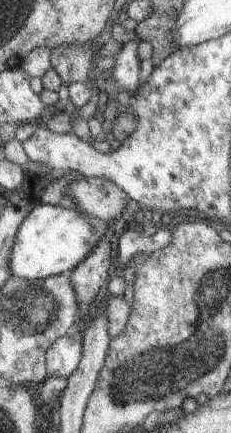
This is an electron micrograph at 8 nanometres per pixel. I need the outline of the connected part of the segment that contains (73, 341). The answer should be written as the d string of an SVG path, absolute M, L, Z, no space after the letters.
M75 332L59 338L46 354L47 375L69 378L81 362L83 333Z

